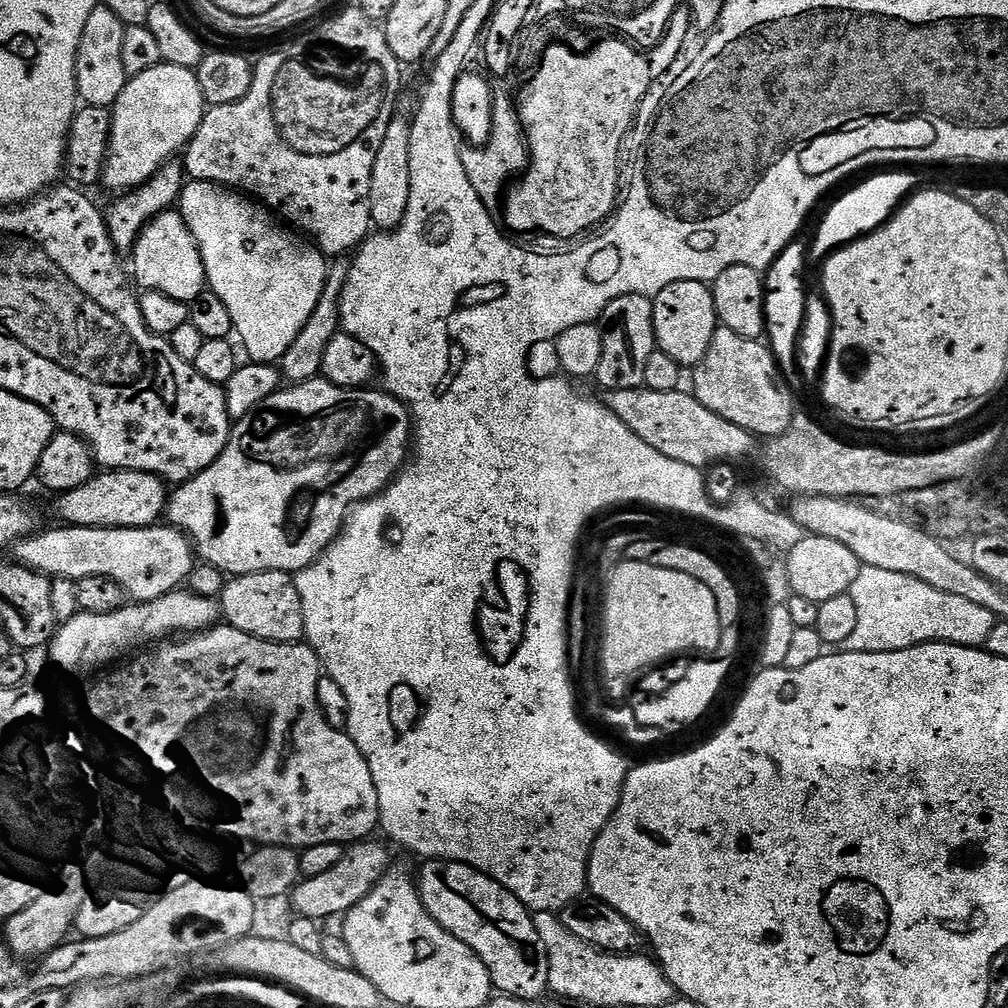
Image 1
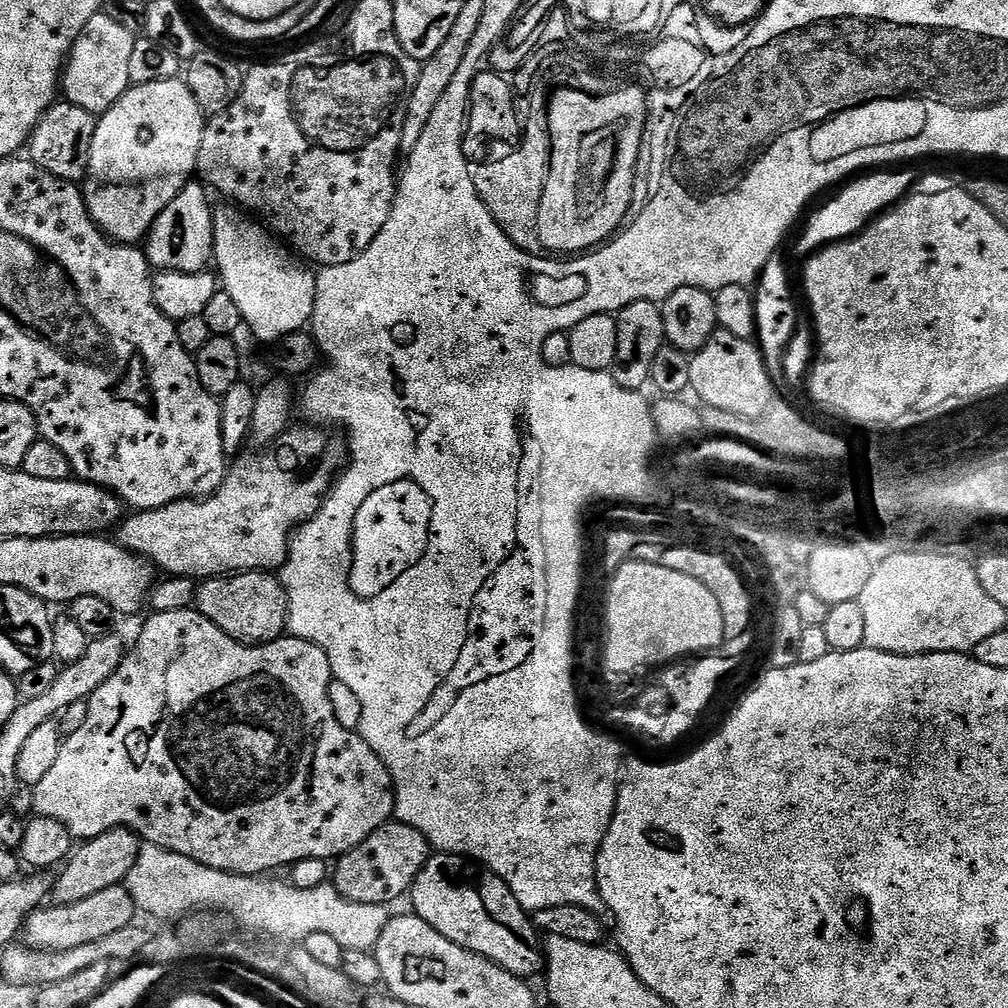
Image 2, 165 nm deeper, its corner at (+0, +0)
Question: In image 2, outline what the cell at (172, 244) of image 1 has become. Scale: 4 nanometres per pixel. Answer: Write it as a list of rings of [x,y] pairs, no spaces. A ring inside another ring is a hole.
[[[189,182],[174,198],[174,202],[170,202],[170,206],[158,214],[142,248],[153,269],[161,272],[203,272],[213,263],[214,208],[213,205],[208,205],[207,194],[209,195],[203,183]]]

